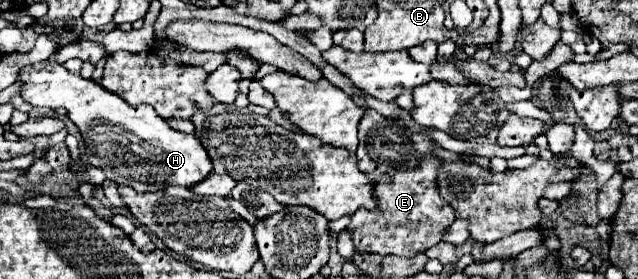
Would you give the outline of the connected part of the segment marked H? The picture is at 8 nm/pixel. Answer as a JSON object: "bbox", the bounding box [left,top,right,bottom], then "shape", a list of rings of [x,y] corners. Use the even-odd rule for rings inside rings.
{"bbox":[19,61,213,191],"shape":[[[37,61],[37,63],[31,63],[31,65],[25,65],[25,67],[21,67],[21,71],[19,71],[19,81],[23,83],[23,87],[21,87],[21,97],[29,103],[29,105],[33,105],[33,107],[65,107],[67,111],[69,111],[69,119],[79,127],[79,131],[81,131],[81,135],[83,135],[83,141],[85,141],[85,155],[87,155],[87,161],[93,165],[93,167],[99,167],[109,179],[113,179],[115,183],[123,183],[123,185],[129,185],[129,187],[133,187],[135,191],[157,191],[157,189],[163,189],[163,187],[169,187],[169,185],[181,185],[181,187],[193,187],[195,183],[201,183],[211,171],[213,171],[213,165],[211,165],[211,159],[209,159],[209,155],[207,155],[207,151],[201,147],[201,141],[195,137],[195,135],[187,135],[187,133],[179,133],[179,131],[175,131],[175,129],[171,129],[169,125],[167,125],[167,121],[165,119],[161,119],[157,113],[155,113],[155,109],[153,107],[149,107],[149,105],[137,105],[137,107],[133,107],[133,105],[129,105],[129,103],[125,103],[119,95],[113,95],[111,91],[105,91],[105,89],[101,89],[99,87],[99,83],[95,83],[95,81],[91,81],[91,79],[83,79],[81,75],[73,75],[73,73],[69,73],[63,65],[57,65],[57,63],[51,63],[51,61]]]}

